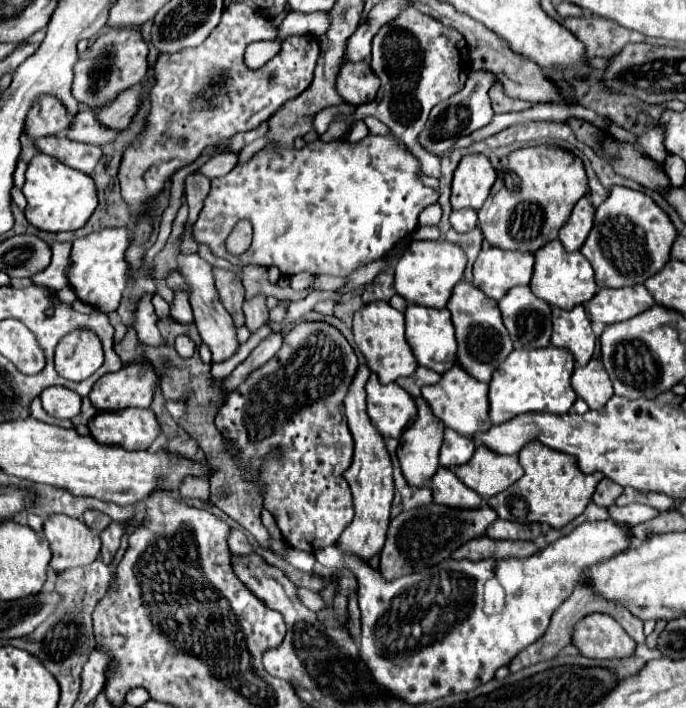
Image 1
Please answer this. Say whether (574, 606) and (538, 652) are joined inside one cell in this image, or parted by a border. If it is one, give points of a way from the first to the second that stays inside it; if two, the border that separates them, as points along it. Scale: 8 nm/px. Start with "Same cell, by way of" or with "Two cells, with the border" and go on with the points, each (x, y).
Same cell, by way of (554, 629)

